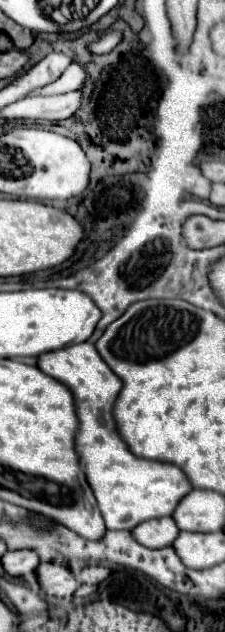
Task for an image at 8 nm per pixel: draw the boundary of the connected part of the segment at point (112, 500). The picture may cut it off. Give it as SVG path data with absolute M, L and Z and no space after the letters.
M82 342L46 352L38 358L38 368L58 382L64 382L64 386L68 386L74 396L76 414L80 420L74 448L80 458L80 466L88 476L106 528L132 530L144 520L170 516L180 498L192 490L190 482L178 466L136 458L126 448L116 432L116 424L112 418L112 404L122 388L122 382L100 358L94 344Z

